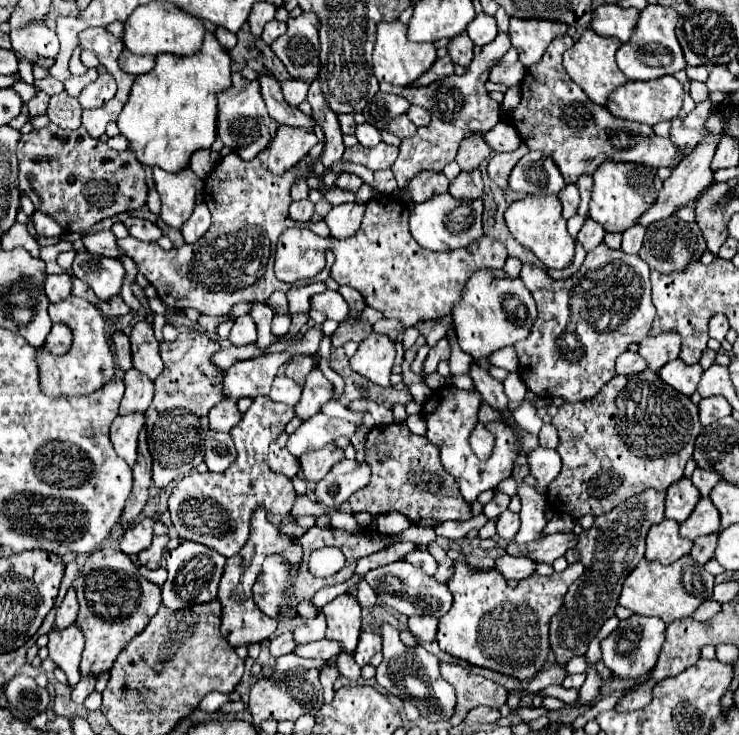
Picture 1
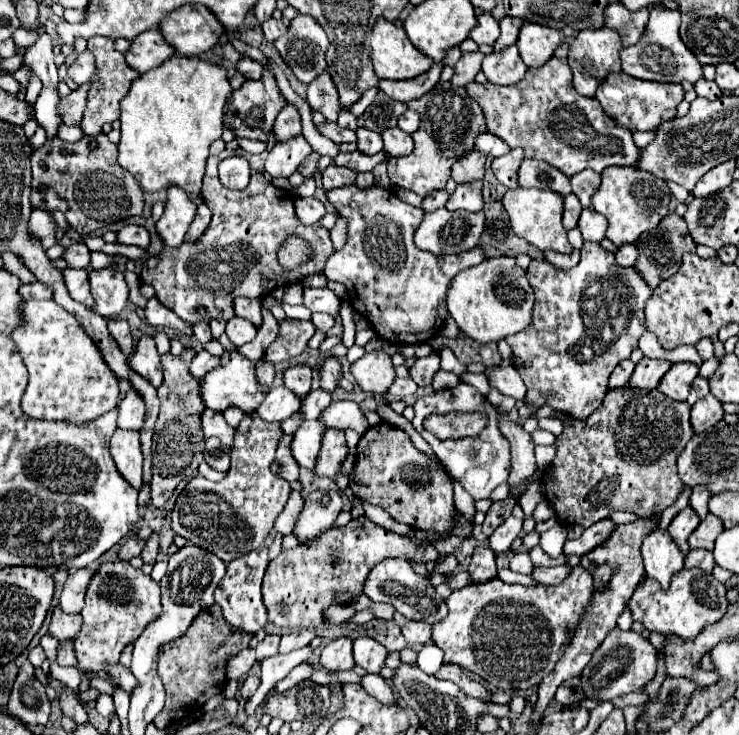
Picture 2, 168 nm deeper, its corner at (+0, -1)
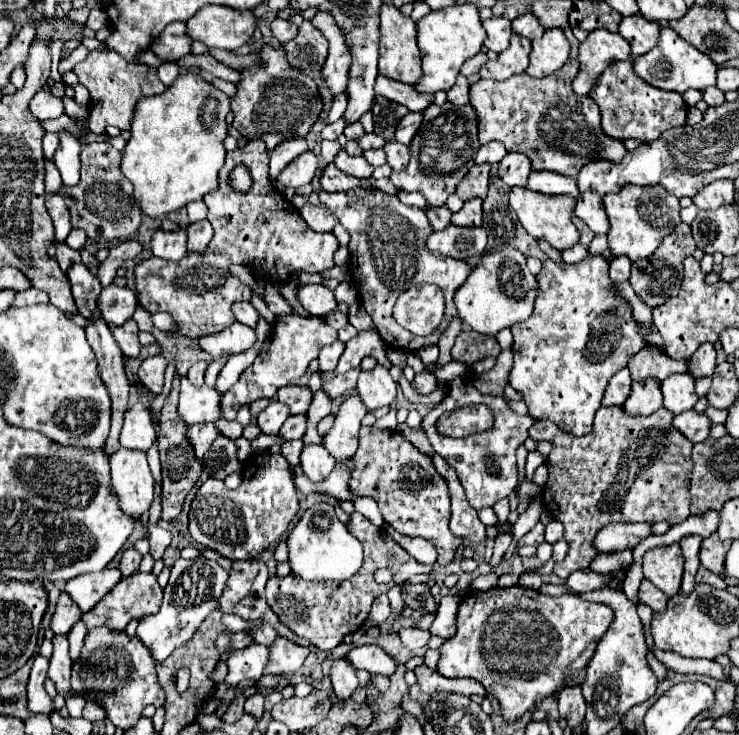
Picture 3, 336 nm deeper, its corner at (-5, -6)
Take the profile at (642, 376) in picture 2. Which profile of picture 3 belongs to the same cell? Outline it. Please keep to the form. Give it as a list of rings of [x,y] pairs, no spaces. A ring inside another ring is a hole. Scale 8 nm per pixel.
[[[646,379],[632,383],[630,397],[624,401],[624,411],[628,415],[652,415],[662,407],[662,391],[658,381]]]

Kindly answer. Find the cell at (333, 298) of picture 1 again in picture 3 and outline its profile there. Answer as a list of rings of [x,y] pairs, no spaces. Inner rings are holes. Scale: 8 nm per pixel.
[[[298,285],[298,301],[308,313],[318,317],[324,317],[336,309],[334,293],[324,285]]]

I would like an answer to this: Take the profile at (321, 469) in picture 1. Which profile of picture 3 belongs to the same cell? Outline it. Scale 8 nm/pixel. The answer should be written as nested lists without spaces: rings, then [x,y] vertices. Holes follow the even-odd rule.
[[[350,395],[342,401],[336,413],[336,421],[324,437],[324,447],[336,461],[346,461],[354,457],[358,449],[360,421],[366,413],[368,409],[364,409],[364,403],[360,403],[358,395]]]

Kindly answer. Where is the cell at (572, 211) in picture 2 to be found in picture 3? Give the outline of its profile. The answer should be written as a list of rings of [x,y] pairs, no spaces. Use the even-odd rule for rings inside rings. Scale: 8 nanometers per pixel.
[[[572,217],[572,221],[574,221],[574,225],[578,227],[578,231],[580,231],[580,243],[584,245],[584,247],[588,247],[590,245],[590,241],[594,239],[594,235],[592,235],[592,231],[588,229],[588,225],[584,223],[584,221],[580,221],[578,217]]]

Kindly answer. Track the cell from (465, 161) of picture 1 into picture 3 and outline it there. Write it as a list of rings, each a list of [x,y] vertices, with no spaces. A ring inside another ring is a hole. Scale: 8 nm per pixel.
[[[484,163],[484,165],[474,165],[474,167],[468,171],[468,175],[458,183],[456,195],[458,195],[462,201],[474,199],[474,197],[486,199],[488,181],[490,181],[490,165],[488,165],[488,163]]]

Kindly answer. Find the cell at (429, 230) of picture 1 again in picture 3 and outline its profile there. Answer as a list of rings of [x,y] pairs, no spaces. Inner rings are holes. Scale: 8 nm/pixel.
[[[448,225],[444,231],[432,233],[426,241],[426,247],[434,253],[454,259],[478,257],[486,249],[486,231],[482,227]]]

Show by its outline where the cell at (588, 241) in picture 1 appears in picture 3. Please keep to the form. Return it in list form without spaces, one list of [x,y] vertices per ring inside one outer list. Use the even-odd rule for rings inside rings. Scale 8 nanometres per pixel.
[[[584,191],[578,195],[574,215],[580,217],[596,235],[608,233],[608,217],[602,205],[602,197],[596,195],[596,191]]]

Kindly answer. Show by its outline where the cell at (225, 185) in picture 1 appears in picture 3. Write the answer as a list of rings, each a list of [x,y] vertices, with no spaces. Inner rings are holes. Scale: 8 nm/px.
[[[260,139],[248,141],[242,149],[236,147],[234,151],[228,151],[220,171],[220,187],[204,195],[204,203],[208,207],[208,221],[214,227],[214,237],[204,253],[188,253],[176,263],[150,257],[134,267],[140,305],[148,313],[170,313],[178,331],[190,339],[220,333],[230,327],[236,321],[232,305],[236,301],[250,301],[252,289],[242,285],[228,271],[232,263],[242,263],[254,275],[278,283],[294,277],[298,269],[322,273],[334,267],[334,253],[338,249],[334,233],[312,231],[294,205],[268,181],[268,153]],[[236,165],[250,167],[254,185],[246,193],[236,191],[230,185],[230,171]]]

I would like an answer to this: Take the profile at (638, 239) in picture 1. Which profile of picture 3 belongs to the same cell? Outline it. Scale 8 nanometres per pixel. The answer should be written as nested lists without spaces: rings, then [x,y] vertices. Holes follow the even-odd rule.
[[[616,257],[616,259],[612,259],[610,261],[610,279],[614,283],[626,281],[630,277],[630,267],[632,267],[632,263],[630,263],[628,257]]]

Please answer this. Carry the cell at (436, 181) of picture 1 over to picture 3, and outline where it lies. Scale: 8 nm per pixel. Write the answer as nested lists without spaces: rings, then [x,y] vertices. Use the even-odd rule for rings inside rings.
[[[436,207],[436,209],[428,209],[426,217],[428,217],[428,223],[432,225],[434,231],[442,231],[444,227],[450,225],[452,213],[448,211],[448,207]]]

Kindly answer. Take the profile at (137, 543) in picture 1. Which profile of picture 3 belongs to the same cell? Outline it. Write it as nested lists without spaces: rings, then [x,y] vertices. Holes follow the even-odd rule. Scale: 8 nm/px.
[[[126,549],[122,559],[120,559],[120,571],[122,571],[122,577],[128,577],[128,575],[134,575],[138,571],[138,565],[142,561],[142,555],[134,549]]]

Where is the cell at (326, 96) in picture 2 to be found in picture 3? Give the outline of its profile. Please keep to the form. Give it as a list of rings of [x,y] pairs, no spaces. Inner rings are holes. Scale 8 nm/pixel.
[[[320,11],[314,19],[312,19],[314,27],[318,27],[324,37],[330,43],[330,51],[328,51],[328,59],[324,63],[324,81],[330,87],[330,91],[334,95],[342,93],[346,89],[348,83],[348,65],[352,63],[352,55],[348,51],[348,43],[346,37],[342,33],[342,29],[338,27],[338,23],[334,23],[334,17],[328,11]]]

